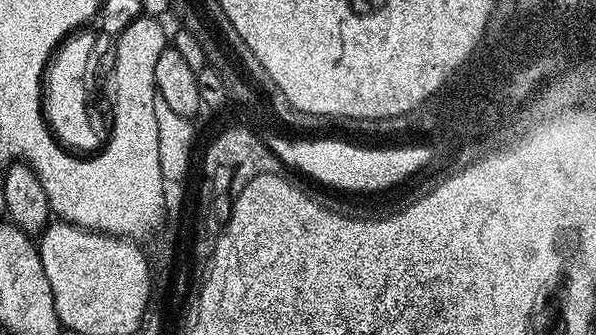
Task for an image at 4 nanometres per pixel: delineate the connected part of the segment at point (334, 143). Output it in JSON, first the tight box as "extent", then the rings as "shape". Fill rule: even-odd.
{"extent":[265,134,434,194],"shape":[[[266,134],[265,142],[284,165],[301,175],[308,175],[319,185],[348,194],[380,194],[403,185],[419,175],[434,158],[433,145],[372,148],[336,138],[296,140],[276,134]]]}

